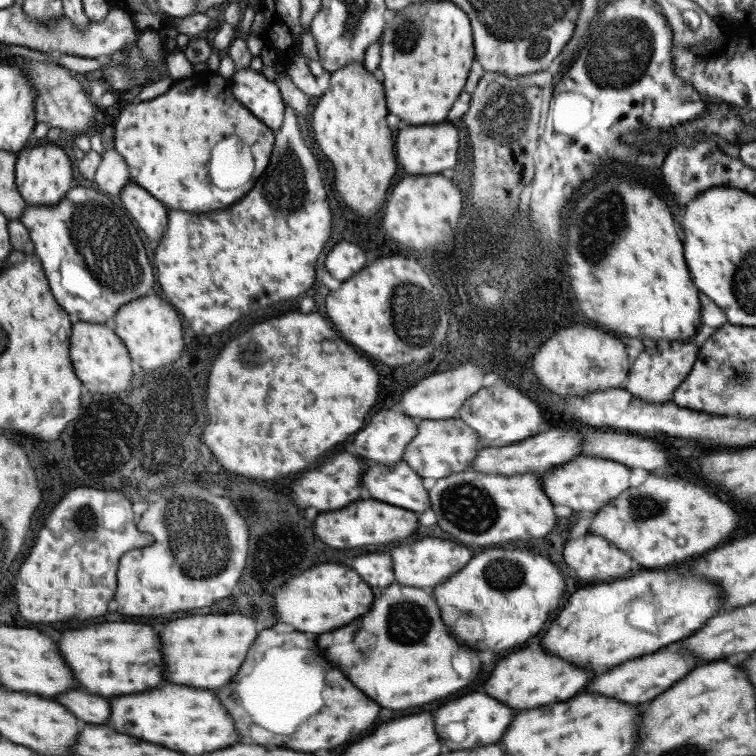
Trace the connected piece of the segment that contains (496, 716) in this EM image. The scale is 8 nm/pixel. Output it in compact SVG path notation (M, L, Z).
M467 694L463 698L451 700L439 708L439 712L431 712L434 728L439 728L439 742L447 750L463 750L463 748L475 748L493 744L499 740L499 736L505 732L507 724L513 718L513 710L509 710L505 704L485 696L485 694Z

